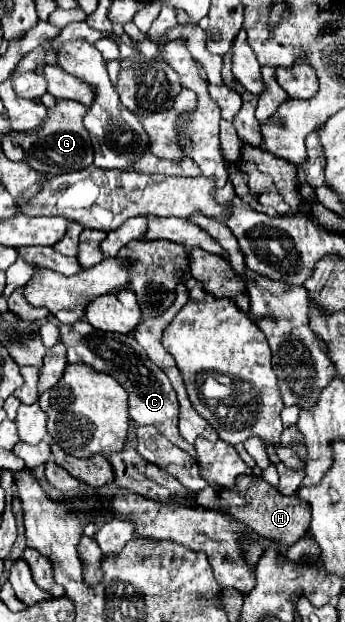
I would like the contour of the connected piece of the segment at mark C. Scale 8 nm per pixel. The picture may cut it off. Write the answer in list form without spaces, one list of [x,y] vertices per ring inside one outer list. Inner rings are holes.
[[[48,319],[60,329],[60,339],[66,345],[66,357],[68,363],[84,361],[86,365],[92,365],[100,369],[102,373],[112,375],[128,393],[128,407],[130,407],[130,417],[136,421],[136,425],[154,425],[166,439],[170,439],[176,447],[184,449],[192,457],[196,457],[194,445],[186,443],[180,433],[178,433],[178,399],[176,391],[170,385],[168,377],[164,371],[156,369],[156,365],[148,359],[144,349],[140,349],[138,341],[132,335],[122,335],[122,333],[104,333],[100,329],[92,329],[88,321],[76,321],[70,325],[64,325],[56,319]]]

